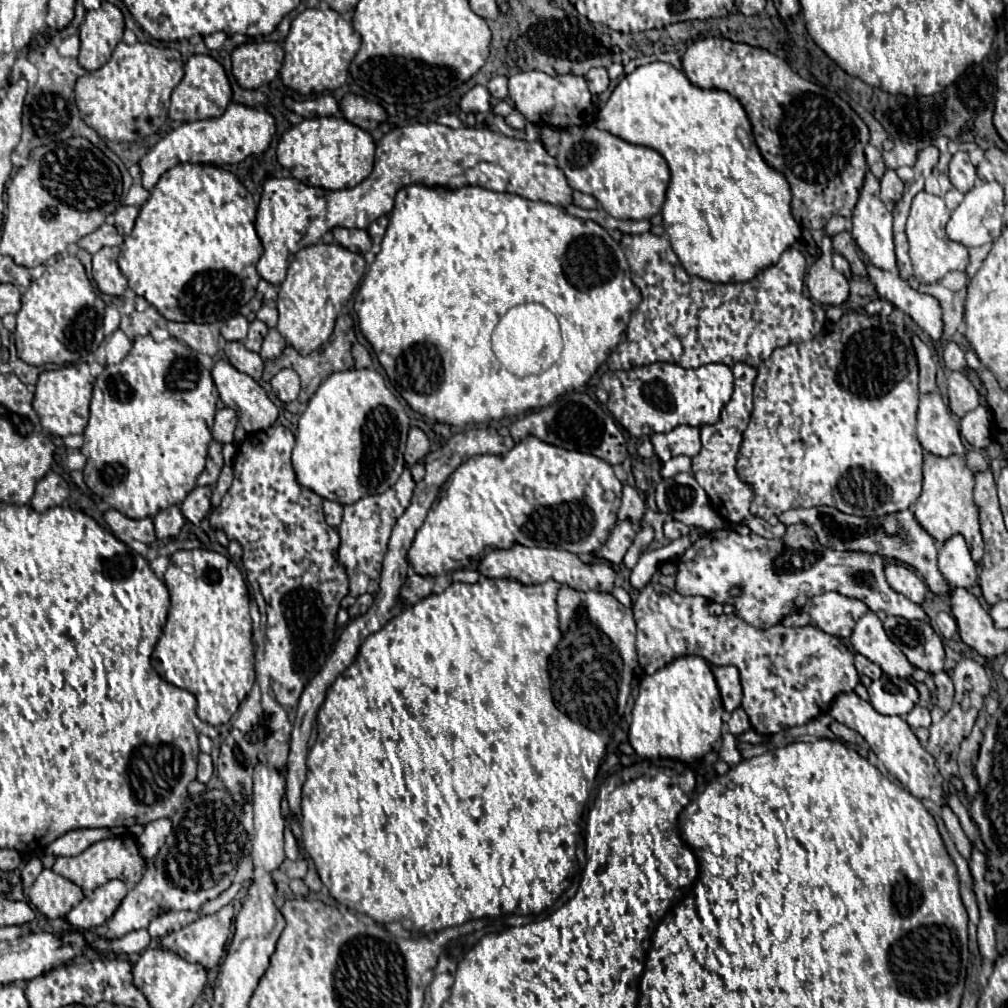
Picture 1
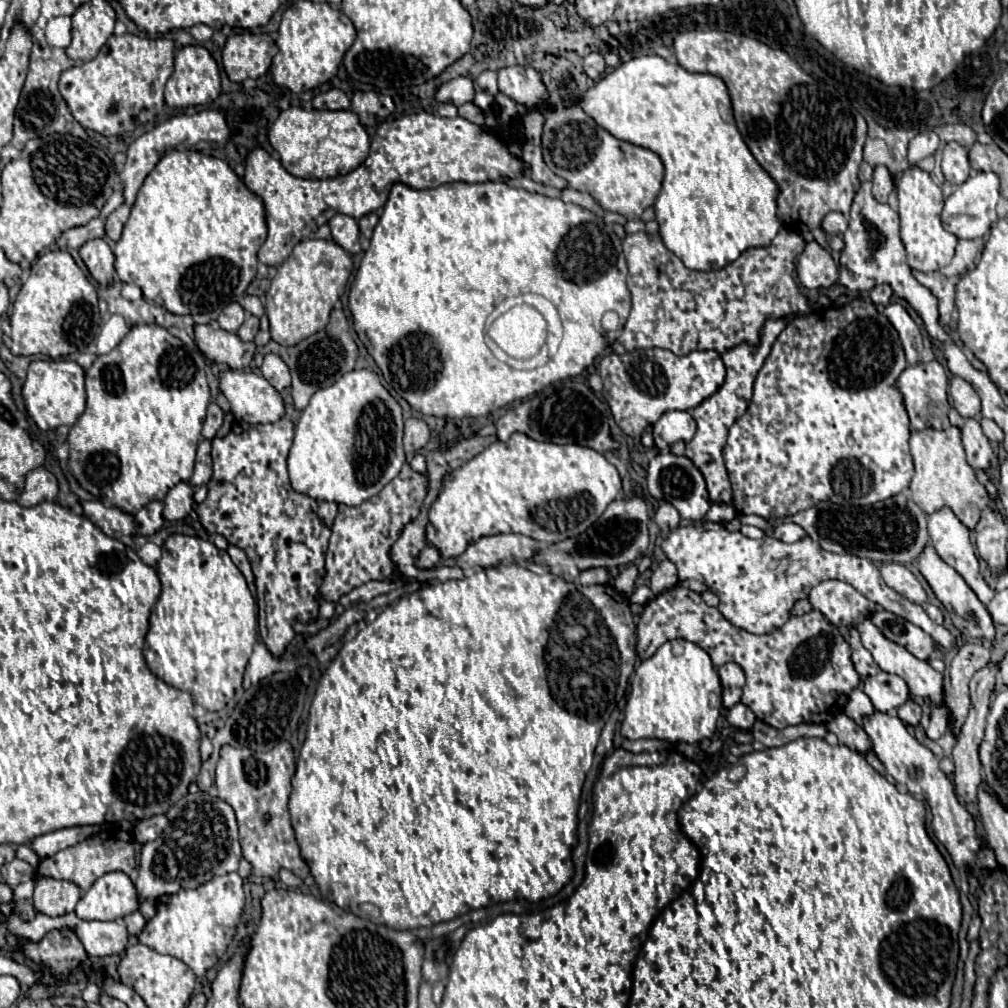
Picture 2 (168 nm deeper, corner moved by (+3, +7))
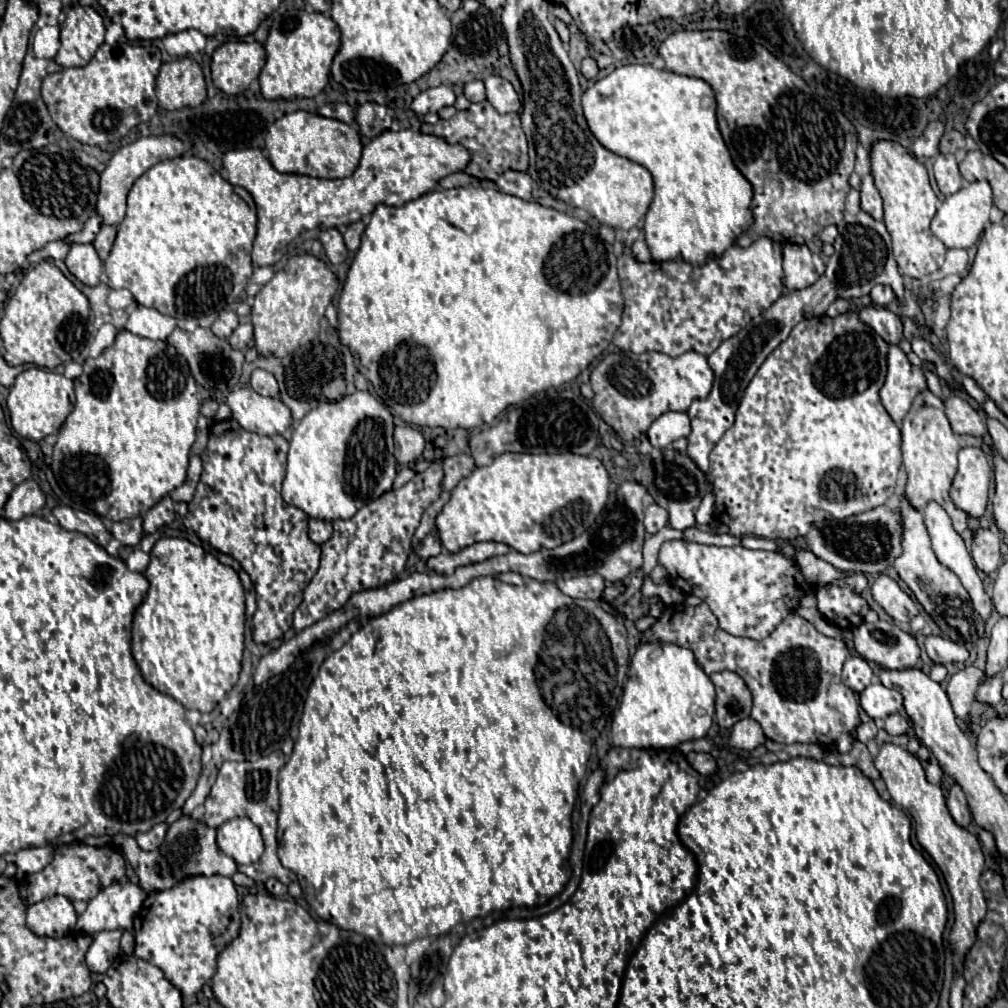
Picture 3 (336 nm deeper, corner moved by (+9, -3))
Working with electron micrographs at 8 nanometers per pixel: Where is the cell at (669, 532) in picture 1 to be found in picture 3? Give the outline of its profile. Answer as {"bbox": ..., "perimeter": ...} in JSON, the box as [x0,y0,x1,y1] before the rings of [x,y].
{"bbox":[644,504,668,534],"perimeter":[[[650,504],[646,508],[646,518],[644,518],[644,528],[648,534],[656,534],[668,524],[668,512],[660,508],[658,504]]]}

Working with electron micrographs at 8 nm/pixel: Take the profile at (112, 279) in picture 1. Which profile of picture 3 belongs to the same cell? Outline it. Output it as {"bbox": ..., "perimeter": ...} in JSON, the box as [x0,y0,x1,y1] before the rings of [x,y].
{"bbox":[66,244,102,286],"perimeter":[[[72,244],[66,256],[68,270],[88,286],[96,286],[100,282],[102,262],[92,244]]]}

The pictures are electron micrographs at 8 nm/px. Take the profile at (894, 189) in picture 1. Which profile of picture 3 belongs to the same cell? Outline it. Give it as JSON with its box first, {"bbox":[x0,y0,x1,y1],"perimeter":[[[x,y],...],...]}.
{"bbox":[860,176,882,220],"perimeter":[[[872,176],[862,178],[862,188],[860,188],[860,208],[868,212],[874,220],[882,220],[882,198],[874,186]]]}

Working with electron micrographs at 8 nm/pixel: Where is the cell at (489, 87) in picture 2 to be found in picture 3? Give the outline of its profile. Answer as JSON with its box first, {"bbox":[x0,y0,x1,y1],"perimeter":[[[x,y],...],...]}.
{"bbox":[464,82,486,102],"perimeter":[[[468,82],[464,86],[464,96],[470,100],[470,102],[482,102],[486,98],[486,90],[484,90],[484,84],[482,82]]]}

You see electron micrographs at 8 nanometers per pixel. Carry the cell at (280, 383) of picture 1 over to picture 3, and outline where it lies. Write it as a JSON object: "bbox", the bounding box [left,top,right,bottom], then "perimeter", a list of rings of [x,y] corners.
{"bbox":[250,370,278,398],"perimeter":[[[254,370],[250,384],[252,384],[252,388],[254,388],[258,394],[262,394],[262,396],[272,396],[272,398],[278,396],[278,382],[276,382],[276,378],[274,378],[270,372],[266,372],[266,370]]]}

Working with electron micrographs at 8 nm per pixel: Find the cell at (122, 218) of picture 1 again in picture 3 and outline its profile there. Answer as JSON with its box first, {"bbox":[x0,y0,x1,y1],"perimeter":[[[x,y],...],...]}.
{"bbox":[92,224,116,260],"perimeter":[[[104,224],[104,226],[100,228],[96,240],[92,242],[94,248],[96,248],[96,252],[98,252],[98,256],[100,256],[100,260],[106,260],[106,258],[108,258],[110,248],[112,248],[112,244],[114,244],[114,238],[116,238],[116,228]]]}

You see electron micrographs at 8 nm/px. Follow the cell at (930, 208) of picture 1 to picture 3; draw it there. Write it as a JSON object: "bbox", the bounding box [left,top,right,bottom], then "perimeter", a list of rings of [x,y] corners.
{"bbox":[870,140,946,278],"perimeter":[[[876,140],[872,144],[872,150],[870,150],[870,168],[872,168],[874,184],[876,184],[882,200],[884,200],[884,224],[892,236],[894,258],[898,262],[898,268],[902,270],[904,276],[910,276],[910,278],[922,278],[924,274],[938,272],[940,266],[944,264],[946,246],[930,234],[930,220],[936,214],[938,198],[936,198],[930,182],[928,182],[928,174],[926,174],[924,164],[920,160],[916,160],[902,144],[892,142],[892,140]]]}

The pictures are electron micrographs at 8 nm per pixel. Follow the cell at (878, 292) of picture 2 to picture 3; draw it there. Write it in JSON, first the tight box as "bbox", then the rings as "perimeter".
{"bbox":[870,284,896,306],"perimeter":[[[882,284],[874,286],[874,288],[872,288],[872,292],[870,292],[870,296],[872,296],[874,304],[878,304],[878,306],[886,306],[886,304],[890,304],[890,302],[896,298],[896,296],[894,296],[894,292],[892,292],[892,288],[882,286]]]}

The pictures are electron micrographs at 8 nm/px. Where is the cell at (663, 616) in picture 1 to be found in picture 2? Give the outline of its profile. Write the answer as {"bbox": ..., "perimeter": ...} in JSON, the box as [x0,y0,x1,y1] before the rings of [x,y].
{"bbox":[638,586,860,728],"perimeter":[[[674,586],[650,602],[638,620],[638,656],[646,660],[646,652],[654,652],[660,644],[684,638],[704,648],[714,666],[736,662],[746,674],[742,704],[746,704],[758,720],[786,728],[794,724],[826,724],[844,710],[850,692],[860,684],[860,676],[850,660],[850,646],[836,626],[832,626],[818,610],[790,620],[770,634],[750,634],[730,624],[718,608],[708,606],[698,592],[686,586]]]}

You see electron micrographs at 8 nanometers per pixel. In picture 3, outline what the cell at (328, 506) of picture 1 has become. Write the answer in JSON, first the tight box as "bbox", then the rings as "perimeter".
{"bbox":[310,520,332,544],"perimeter":[[[310,520],[310,540],[316,544],[324,544],[332,536],[332,524],[324,520]]]}

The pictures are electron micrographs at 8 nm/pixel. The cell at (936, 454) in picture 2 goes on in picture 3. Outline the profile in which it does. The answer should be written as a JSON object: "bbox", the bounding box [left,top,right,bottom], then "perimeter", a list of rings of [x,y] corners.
{"bbox":[902,390,981,534],"perimeter":[[[922,390],[914,398],[914,404],[908,410],[908,414],[904,418],[904,424],[902,424],[902,454],[904,454],[904,468],[906,468],[906,474],[908,474],[908,482],[906,482],[908,500],[918,510],[922,510],[930,500],[938,502],[950,514],[954,530],[958,534],[962,534],[966,530],[968,516],[952,504],[952,500],[948,496],[948,490],[950,490],[952,478],[956,474],[956,466],[958,466],[956,454],[958,454],[958,450],[964,448],[964,446],[974,446],[976,438],[981,437],[952,432],[952,428],[948,424],[948,418],[944,414],[942,398],[934,396],[930,390]]]}

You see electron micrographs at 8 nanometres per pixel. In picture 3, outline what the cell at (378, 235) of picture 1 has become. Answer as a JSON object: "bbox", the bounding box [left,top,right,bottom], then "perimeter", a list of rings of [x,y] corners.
{"bbox":[342,222,366,250],"perimeter":[[[354,222],[344,230],[342,236],[344,236],[344,244],[348,250],[356,250],[360,246],[360,236],[362,236],[364,228],[366,228],[364,222]]]}

